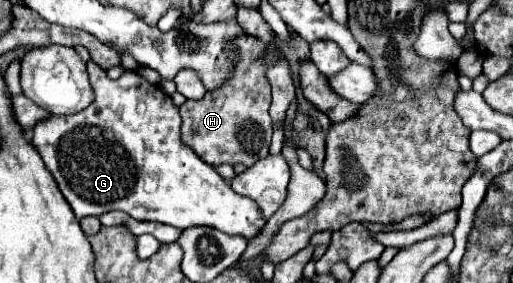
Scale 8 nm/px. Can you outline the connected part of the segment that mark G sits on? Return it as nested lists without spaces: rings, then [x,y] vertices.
[[[92,60],[86,62],[90,84],[94,90],[94,102],[78,114],[48,116],[32,128],[32,142],[36,144],[46,168],[54,176],[66,202],[72,206],[76,218],[100,216],[110,210],[122,210],[136,220],[152,220],[180,230],[190,226],[212,226],[226,234],[240,234],[254,238],[266,224],[256,204],[250,198],[234,194],[230,184],[202,158],[198,158],[182,140],[182,118],[178,106],[158,84],[150,84],[134,70],[126,70],[118,80],[106,76]]]

